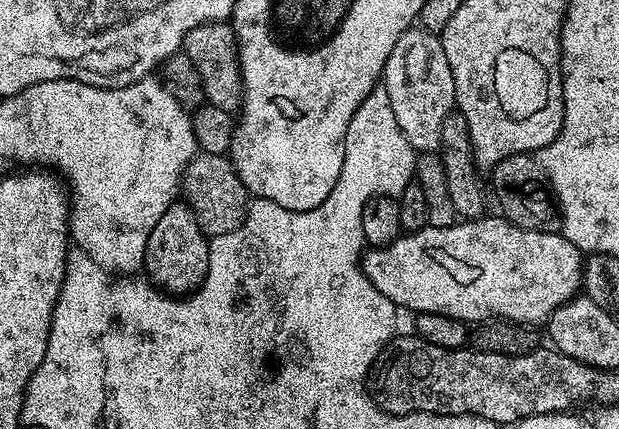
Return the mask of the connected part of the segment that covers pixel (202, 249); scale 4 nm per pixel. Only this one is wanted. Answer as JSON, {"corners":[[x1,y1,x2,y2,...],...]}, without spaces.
{"corners":[[177,200,162,212,154,232,150,232,150,240,146,240,143,273,153,286,173,296,187,296,204,283,208,271,208,244,209,239,198,228,191,206]]}

